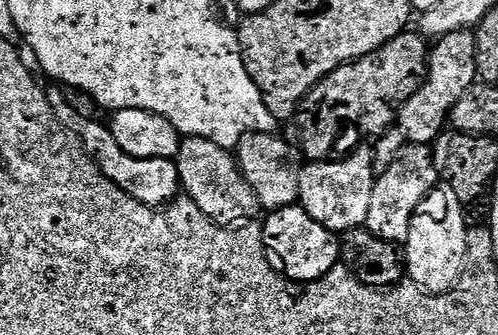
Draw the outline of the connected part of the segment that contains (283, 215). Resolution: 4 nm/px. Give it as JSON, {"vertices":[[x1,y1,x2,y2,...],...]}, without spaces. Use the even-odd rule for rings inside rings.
{"vertices":[[301,206,277,208,268,220,262,221,263,245,267,261,277,272,283,273,288,281,319,280,334,270,341,260,341,244,336,233,330,232,321,222,313,222]]}

